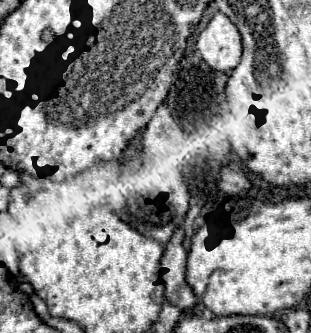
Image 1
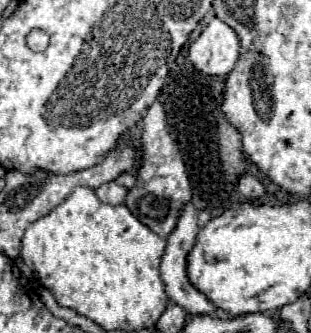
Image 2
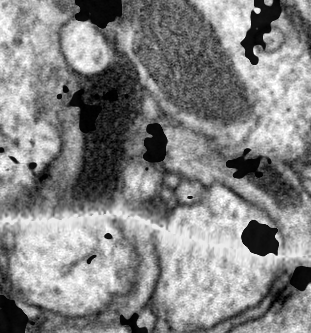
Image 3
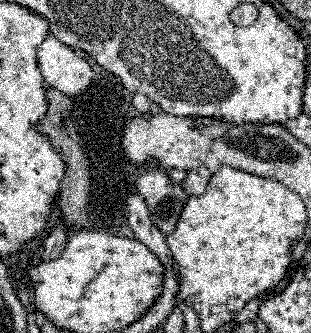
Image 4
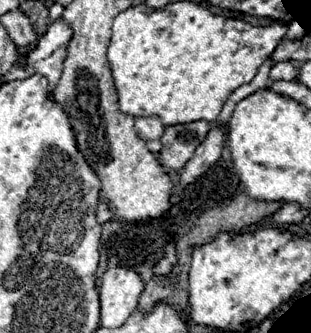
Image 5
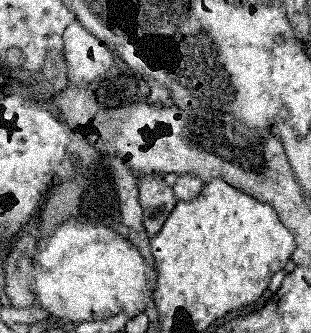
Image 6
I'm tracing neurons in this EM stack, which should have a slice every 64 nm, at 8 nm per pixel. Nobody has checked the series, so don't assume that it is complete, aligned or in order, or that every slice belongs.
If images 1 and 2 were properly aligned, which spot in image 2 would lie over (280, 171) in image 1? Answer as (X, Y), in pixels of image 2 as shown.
(288, 166)

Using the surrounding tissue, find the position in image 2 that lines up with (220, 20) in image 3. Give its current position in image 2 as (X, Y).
(84, 20)

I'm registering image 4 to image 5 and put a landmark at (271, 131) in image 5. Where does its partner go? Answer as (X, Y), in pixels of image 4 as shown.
(129, 285)

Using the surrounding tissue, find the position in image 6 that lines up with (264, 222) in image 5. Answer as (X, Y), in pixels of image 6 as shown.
(41, 208)

